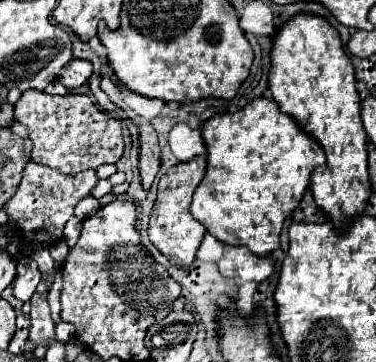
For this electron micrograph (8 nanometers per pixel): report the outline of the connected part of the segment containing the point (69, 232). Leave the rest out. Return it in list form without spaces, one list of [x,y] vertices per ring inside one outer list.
[[[78,217],[68,219],[66,229],[64,229],[64,239],[66,239],[66,243],[68,243],[68,247],[70,247],[70,249],[76,245],[78,235],[80,235],[80,229],[82,229],[82,221],[80,221]]]

